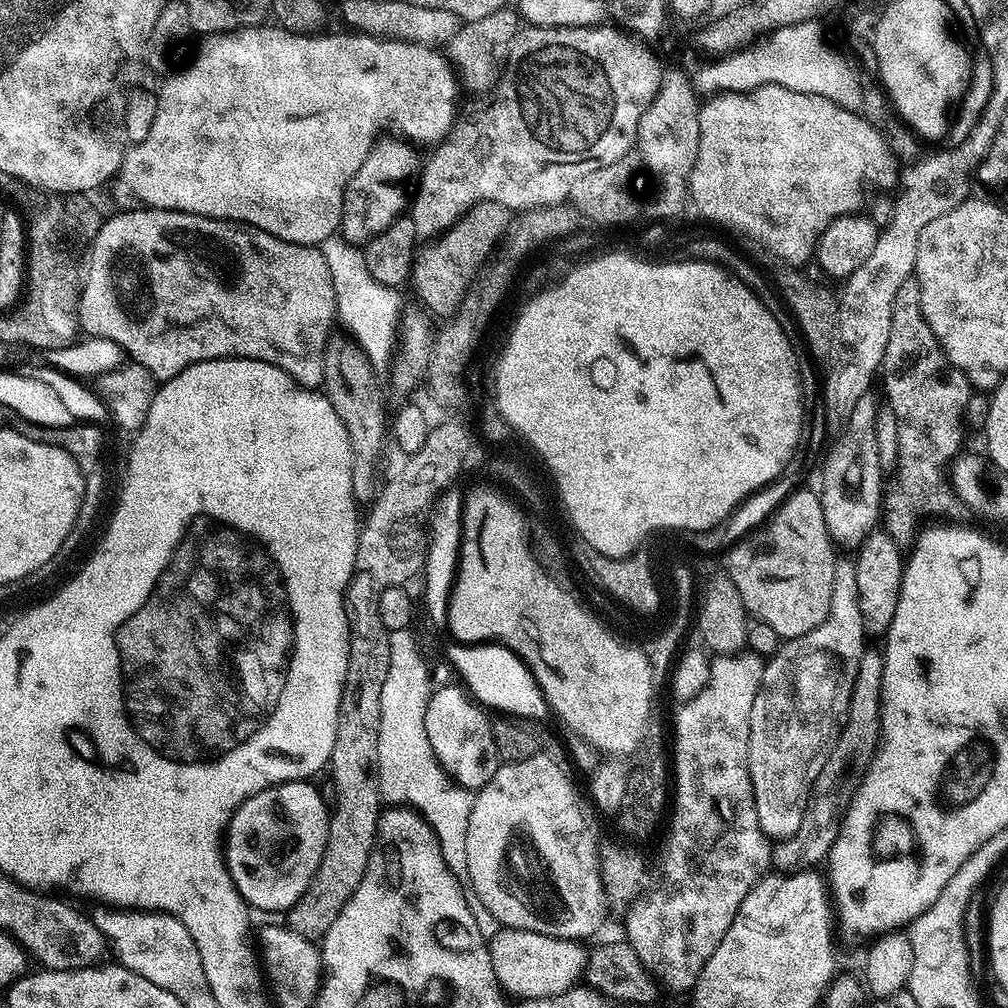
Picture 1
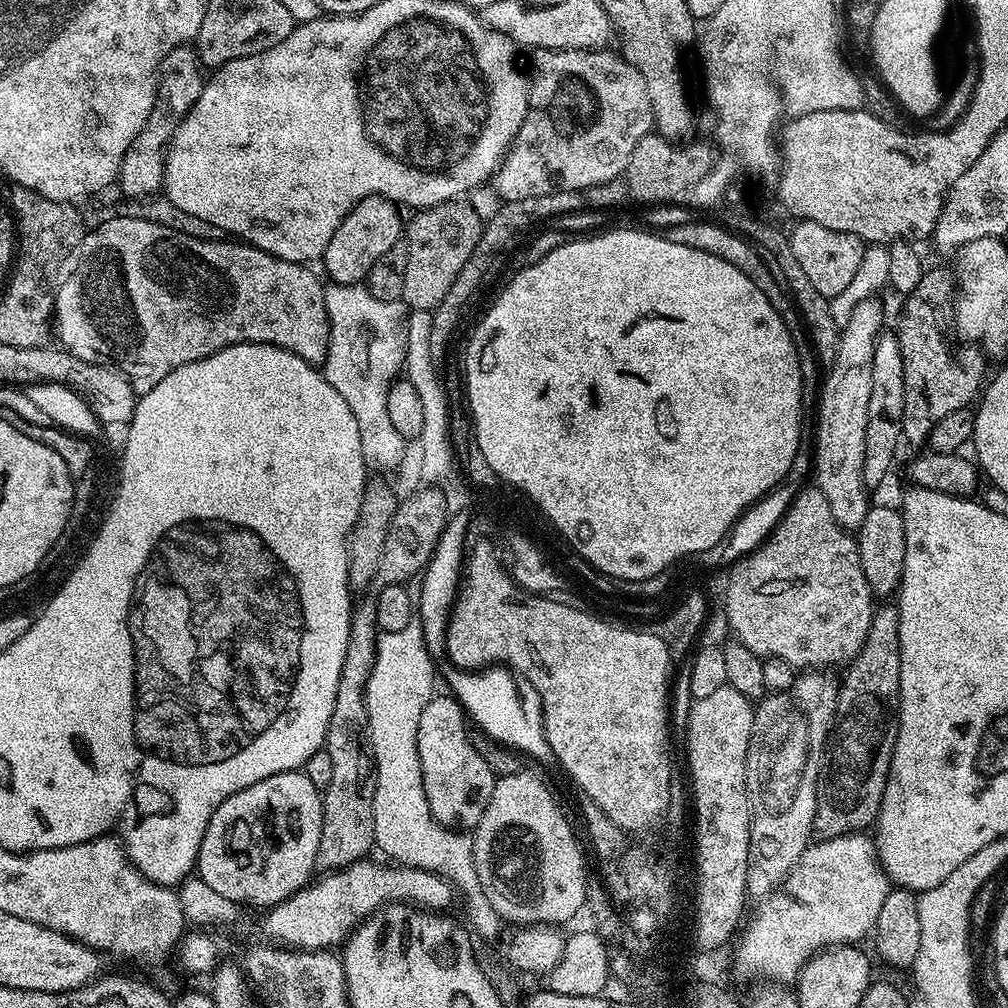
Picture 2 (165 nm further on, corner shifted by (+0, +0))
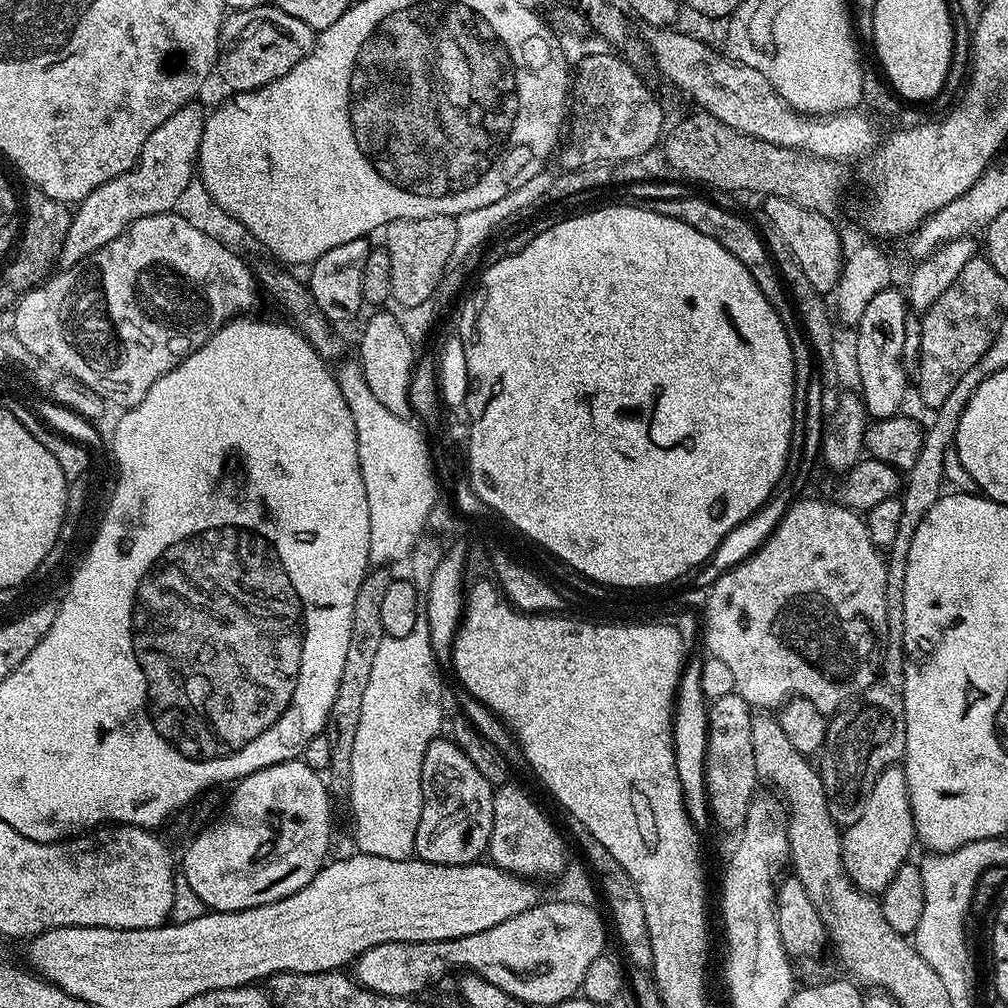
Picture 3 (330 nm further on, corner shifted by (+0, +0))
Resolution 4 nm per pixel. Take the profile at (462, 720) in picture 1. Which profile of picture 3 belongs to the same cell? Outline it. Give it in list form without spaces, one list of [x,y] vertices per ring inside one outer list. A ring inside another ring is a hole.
[[[451,738],[431,740],[422,762],[422,810],[416,831],[415,859],[424,860],[427,864],[442,866],[462,866],[475,864],[488,851],[492,819],[494,818],[494,785],[474,767],[474,762],[462,754],[462,750]]]

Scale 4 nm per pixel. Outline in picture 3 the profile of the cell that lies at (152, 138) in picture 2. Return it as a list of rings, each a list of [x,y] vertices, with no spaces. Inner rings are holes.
[[[200,102],[174,110],[174,114],[170,114],[170,118],[166,118],[166,122],[162,122],[162,126],[158,126],[150,138],[146,138],[136,165],[129,172],[118,174],[110,182],[98,186],[98,190],[75,205],[70,230],[58,261],[61,269],[74,267],[94,254],[94,250],[114,242],[114,238],[138,222],[138,218],[150,218],[177,207],[176,203],[183,198],[198,168],[205,119],[206,108]]]

